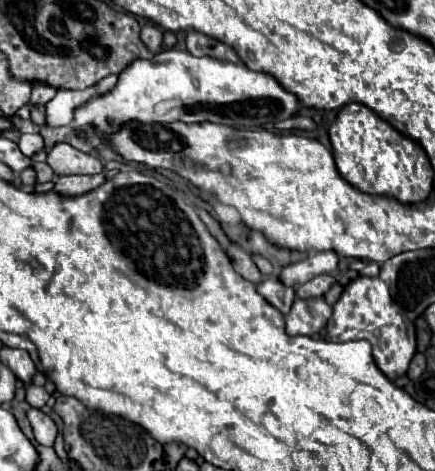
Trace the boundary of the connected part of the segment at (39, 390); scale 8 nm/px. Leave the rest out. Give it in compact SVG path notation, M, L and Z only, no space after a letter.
M26 385L26 401L32 405L32 407L44 407L46 401L48 401L48 393L42 386Z

